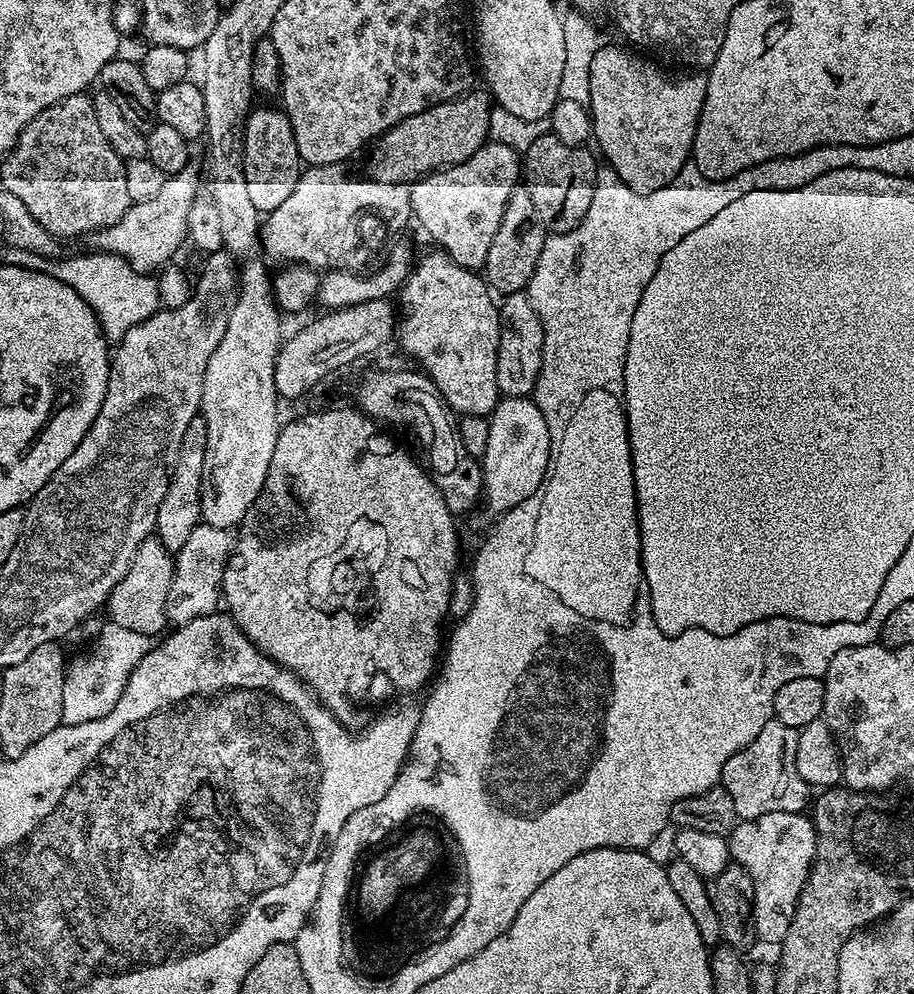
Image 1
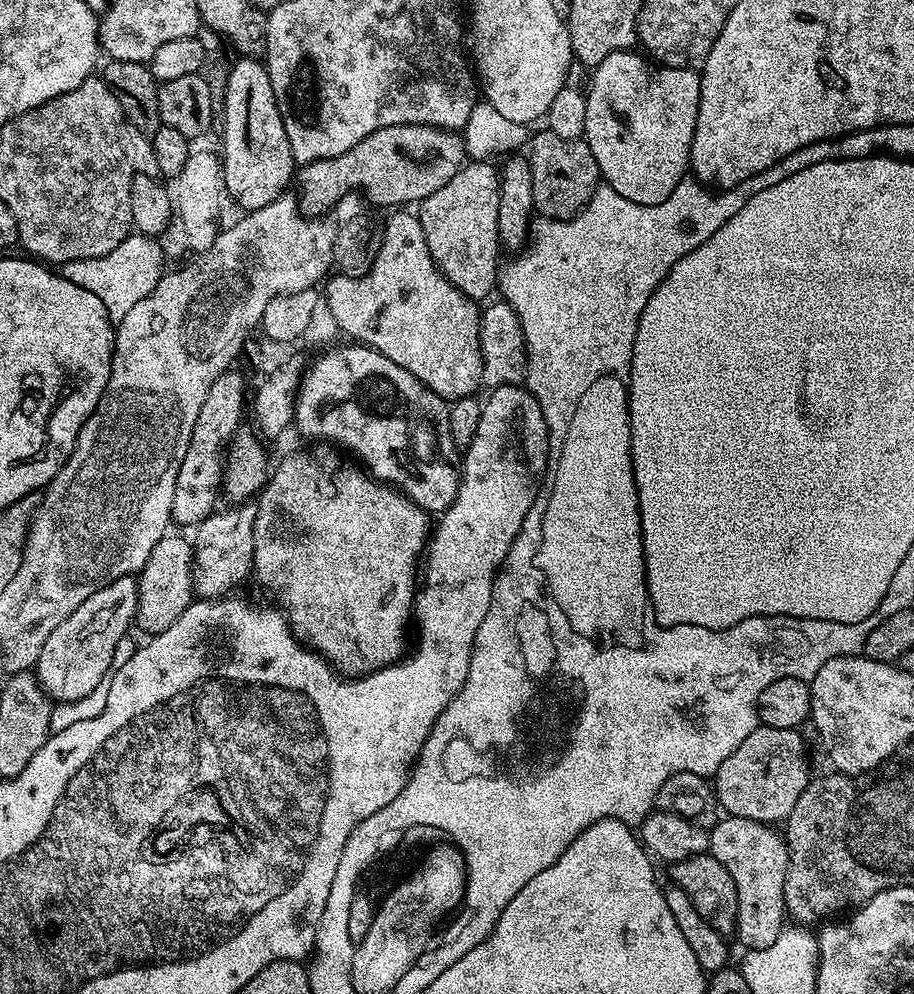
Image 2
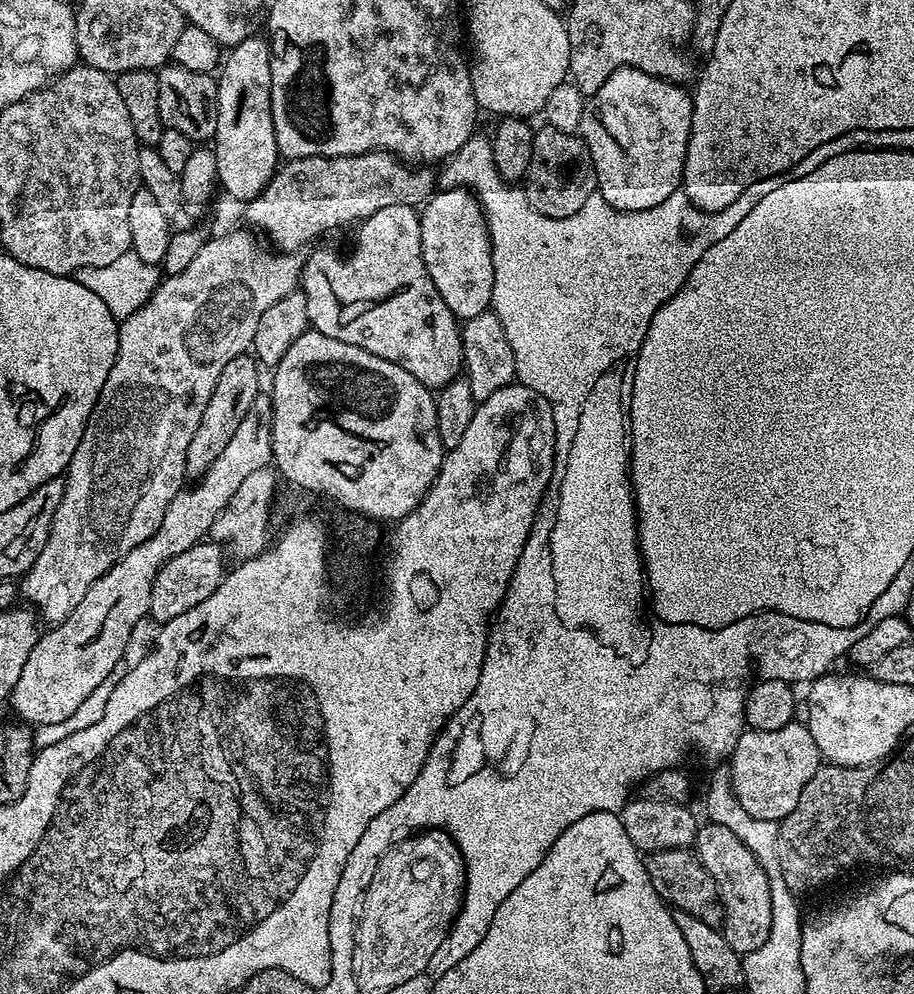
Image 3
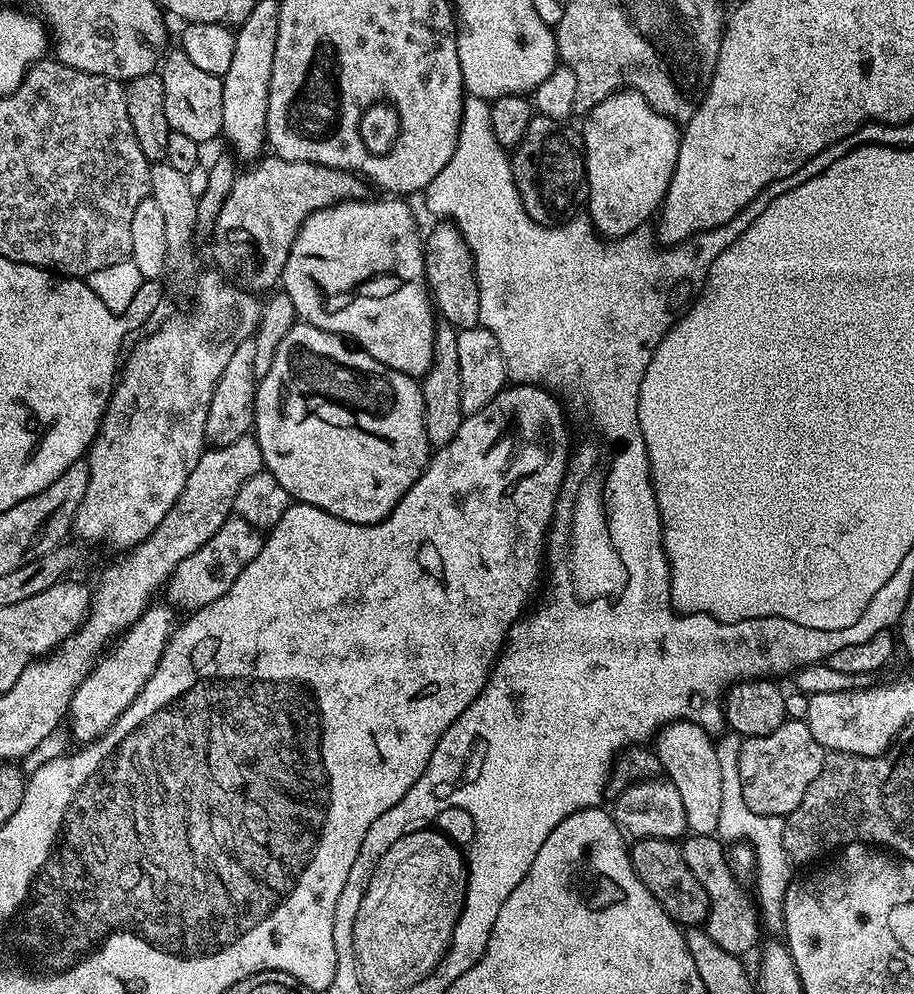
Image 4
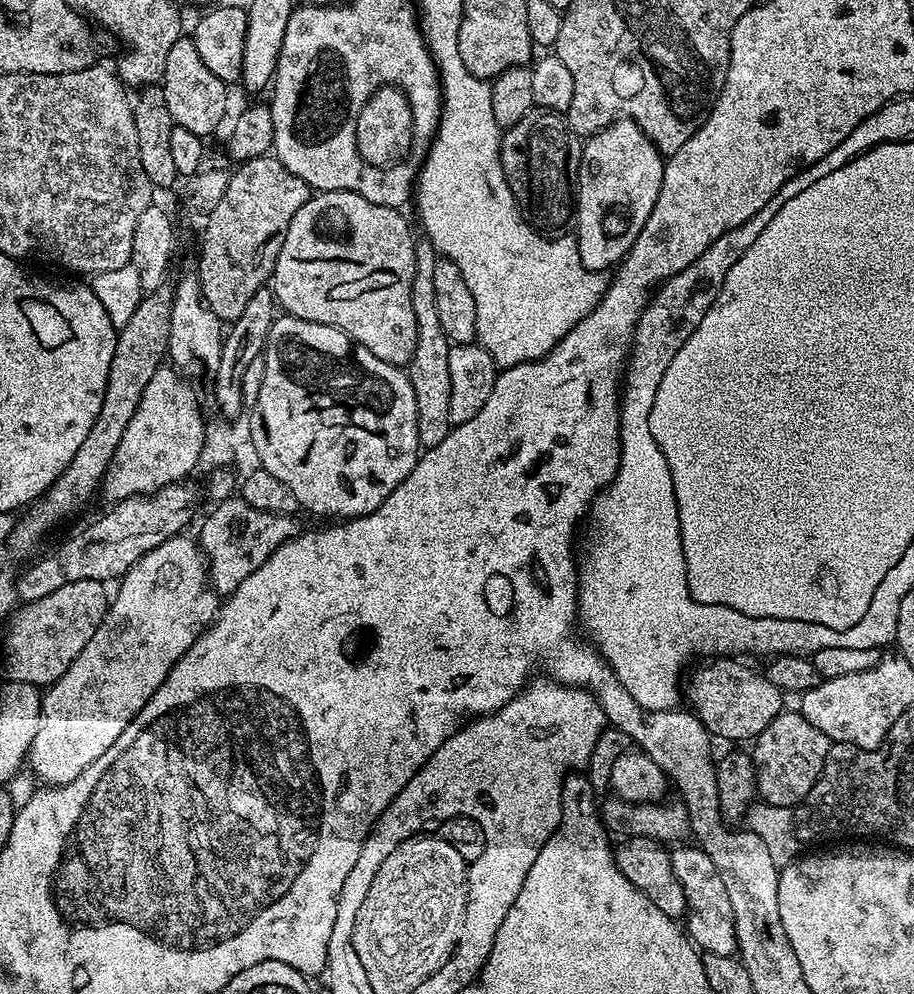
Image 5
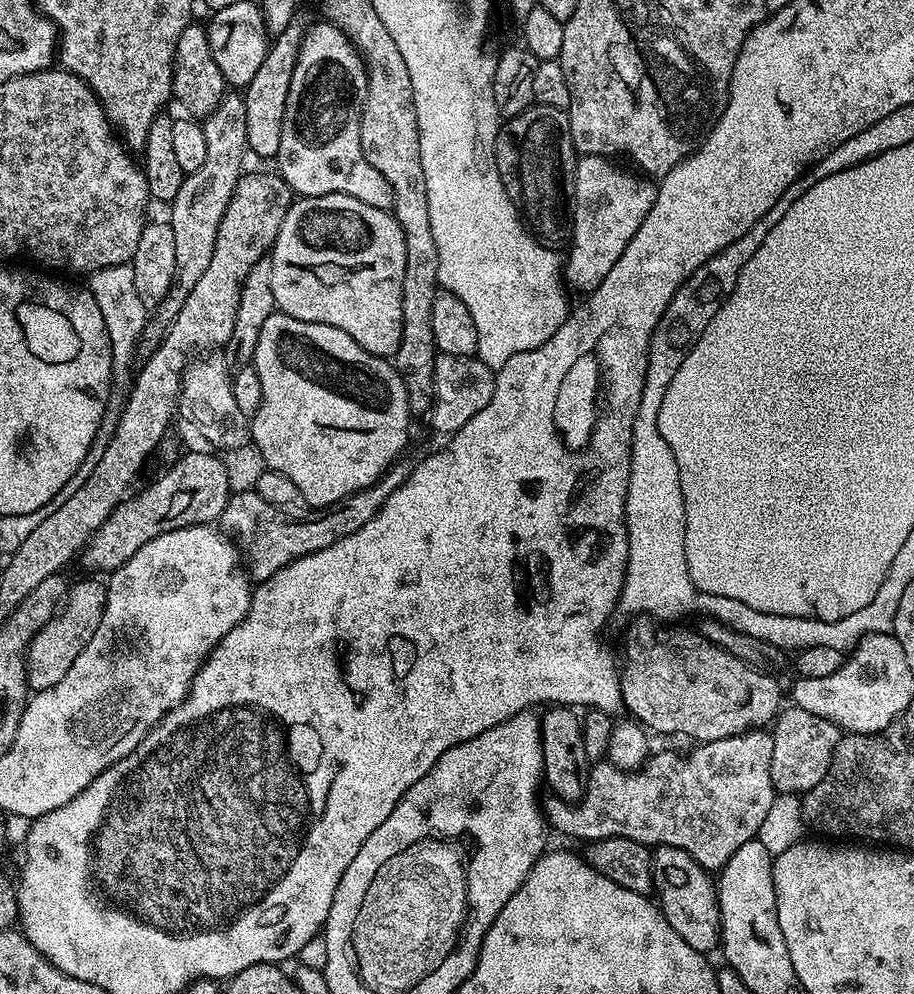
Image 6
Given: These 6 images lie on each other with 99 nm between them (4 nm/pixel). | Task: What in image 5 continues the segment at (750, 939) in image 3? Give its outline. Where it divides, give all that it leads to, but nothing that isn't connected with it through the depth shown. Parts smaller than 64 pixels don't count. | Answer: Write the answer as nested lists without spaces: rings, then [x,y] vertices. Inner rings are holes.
[[[676,846],[671,849],[672,865],[674,866],[674,874],[678,878],[678,882],[682,882],[682,890],[686,894],[686,902],[688,910],[686,913],[686,935],[701,953],[709,952],[710,954],[722,954],[723,956],[737,955],[736,932],[734,926],[734,910],[730,906],[730,894],[726,894],[726,882],[722,882],[722,874],[718,874],[718,866],[714,866],[714,862],[710,858],[710,854],[706,854],[704,849],[699,846],[691,846],[692,848],[680,848],[684,846]]]

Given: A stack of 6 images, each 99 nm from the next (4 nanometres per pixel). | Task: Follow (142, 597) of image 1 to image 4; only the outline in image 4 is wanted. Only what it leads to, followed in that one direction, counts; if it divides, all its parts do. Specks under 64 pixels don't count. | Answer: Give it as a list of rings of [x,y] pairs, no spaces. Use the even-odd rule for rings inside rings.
[[[233,515],[220,527],[218,534],[214,534],[214,538],[194,550],[190,558],[182,558],[182,562],[178,562],[166,583],[167,603],[177,609],[180,607],[195,610],[214,602],[214,598],[222,598],[222,594],[226,594],[226,590],[234,586],[234,578],[238,578],[245,566],[254,562],[254,558],[258,558],[264,541],[261,529],[246,522],[242,517]]]

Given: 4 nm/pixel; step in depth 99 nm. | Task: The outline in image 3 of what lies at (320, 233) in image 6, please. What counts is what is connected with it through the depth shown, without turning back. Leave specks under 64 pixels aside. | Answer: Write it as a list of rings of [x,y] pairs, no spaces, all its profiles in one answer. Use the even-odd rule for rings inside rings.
[[[385,206],[383,210],[378,210],[378,214],[370,214],[365,220],[359,221],[356,230],[356,245],[353,246],[349,256],[339,256],[332,248],[320,248],[312,257],[309,255],[305,259],[304,270],[300,273],[299,287],[306,294],[309,325],[315,331],[326,334],[330,338],[350,342],[350,346],[358,346],[378,358],[386,358],[386,362],[394,362],[394,366],[402,366],[402,370],[406,370],[406,374],[414,374],[414,378],[418,378],[418,382],[422,382],[430,390],[446,387],[461,375],[464,366],[464,351],[460,337],[461,325],[458,323],[456,315],[450,310],[450,306],[446,306],[446,302],[442,302],[442,294],[438,294],[438,286],[434,286],[434,282],[428,277],[420,249],[419,211],[413,206]]]

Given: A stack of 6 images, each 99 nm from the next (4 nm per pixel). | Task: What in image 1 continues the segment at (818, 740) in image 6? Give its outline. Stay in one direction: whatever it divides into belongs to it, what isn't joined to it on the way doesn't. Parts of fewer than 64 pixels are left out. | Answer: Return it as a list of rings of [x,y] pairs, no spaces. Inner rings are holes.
[[[774,718],[768,720],[766,726],[762,726],[762,730],[758,730],[758,738],[754,738],[754,742],[750,742],[750,746],[738,750],[738,754],[734,754],[724,763],[720,784],[726,790],[726,794],[730,794],[731,800],[734,802],[734,810],[740,820],[753,820],[762,814],[804,812],[809,807],[810,796],[808,800],[808,793],[810,793],[810,787],[803,780],[802,775],[798,774],[798,767],[795,762],[799,742],[797,733],[797,729],[782,726],[782,722],[778,722]]]

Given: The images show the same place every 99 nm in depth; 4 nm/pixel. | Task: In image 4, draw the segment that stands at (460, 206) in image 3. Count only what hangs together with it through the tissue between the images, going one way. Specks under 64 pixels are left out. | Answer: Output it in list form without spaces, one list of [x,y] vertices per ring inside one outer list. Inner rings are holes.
[[[440,222],[432,233],[427,233],[424,245],[424,275],[428,278],[428,291],[432,294],[435,311],[453,328],[475,328],[480,324],[478,282],[472,251],[466,246],[462,234],[451,222]]]

